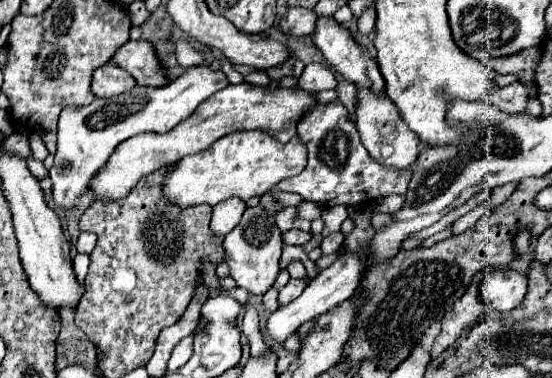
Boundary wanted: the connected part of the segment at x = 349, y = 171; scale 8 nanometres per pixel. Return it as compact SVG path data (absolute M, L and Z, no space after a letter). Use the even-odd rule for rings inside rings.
M341 101L317 103L315 109L311 109L311 113L307 113L301 119L297 133L299 133L301 143L305 143L309 151L309 163L299 175L279 181L277 189L299 193L305 201L315 201L321 207L359 205L359 203L375 201L387 195L407 193L407 185L411 181L415 163L399 171L371 159L371 155L367 153L367 149L363 147L359 139L355 123L351 121Z

